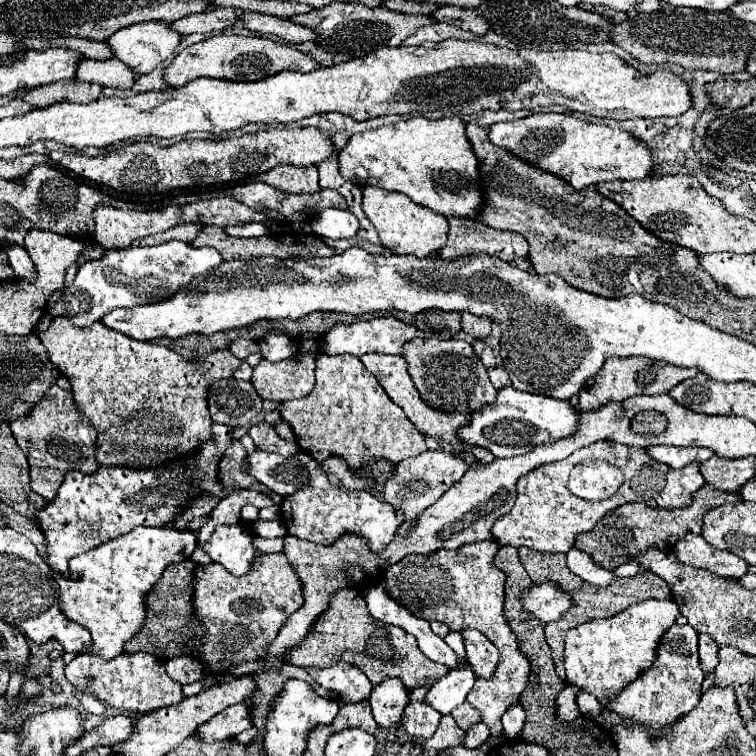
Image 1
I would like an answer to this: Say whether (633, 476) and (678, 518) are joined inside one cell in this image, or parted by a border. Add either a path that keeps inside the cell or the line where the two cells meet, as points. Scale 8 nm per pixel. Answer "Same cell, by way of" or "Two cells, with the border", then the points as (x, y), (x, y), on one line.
Two cells, with the border (600, 520), (609, 511), (625, 503), (646, 503), (651, 507), (661, 509), (686, 507), (688, 504), (691, 504), (694, 494), (706, 482)

